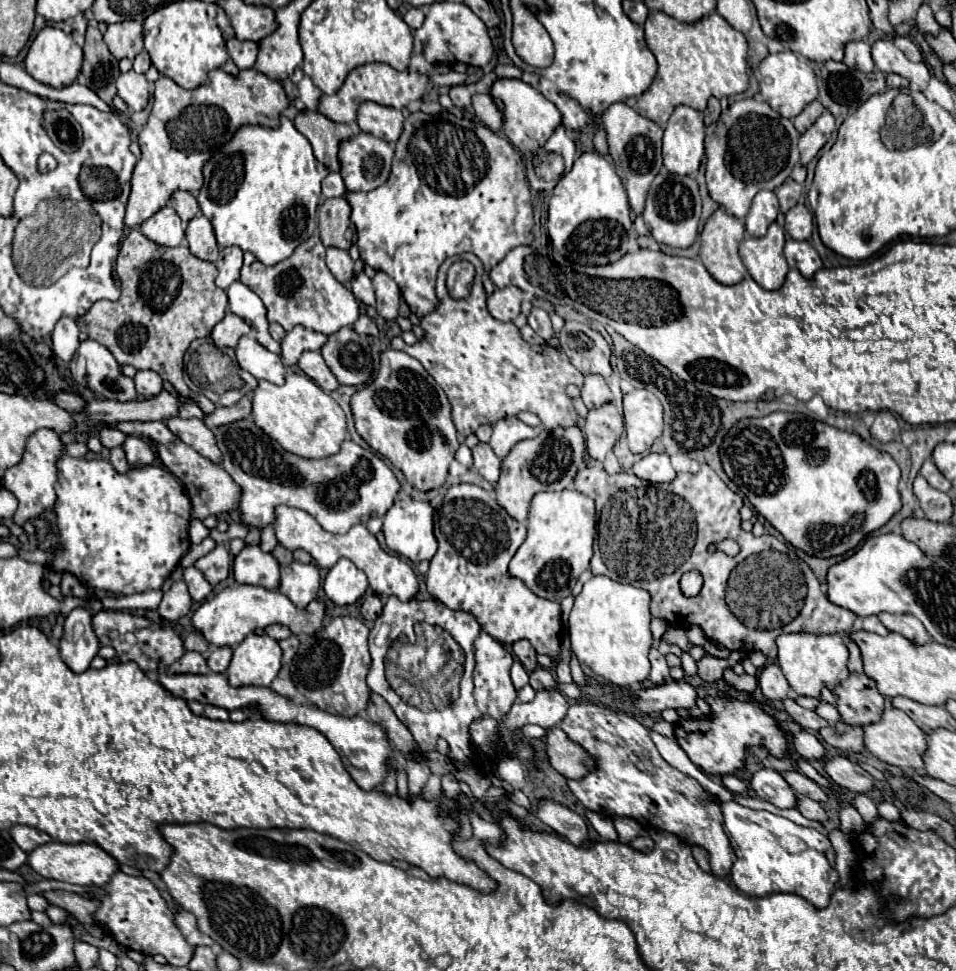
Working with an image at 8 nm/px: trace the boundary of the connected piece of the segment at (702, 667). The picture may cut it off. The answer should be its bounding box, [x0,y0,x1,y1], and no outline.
[696,651,746,681]

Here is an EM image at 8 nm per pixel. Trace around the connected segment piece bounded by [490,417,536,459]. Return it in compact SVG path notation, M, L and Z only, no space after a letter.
M508 417L502 419L494 425L492 431L492 439L490 439L490 447L494 449L494 453L504 459L508 455L508 451L524 439L534 439L536 433L532 427L528 427L526 423L522 423L518 417Z

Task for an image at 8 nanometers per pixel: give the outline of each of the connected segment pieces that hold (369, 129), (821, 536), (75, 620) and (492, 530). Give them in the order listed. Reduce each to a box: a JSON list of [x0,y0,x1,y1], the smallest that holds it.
[[358,101,404,143],[720,411,900,557],[60,607,100,673],[426,485,560,661]]

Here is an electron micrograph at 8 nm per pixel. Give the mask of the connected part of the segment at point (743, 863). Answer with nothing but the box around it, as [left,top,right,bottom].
[722,801,838,907]

